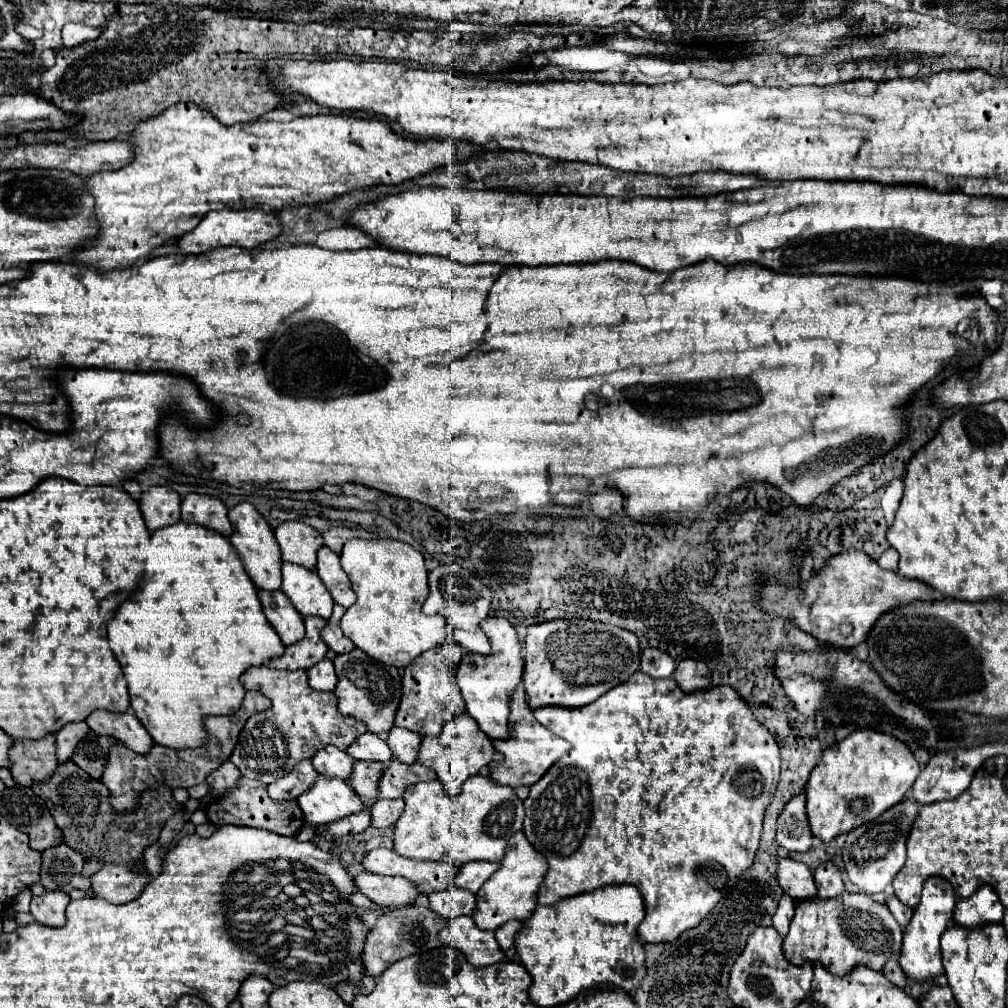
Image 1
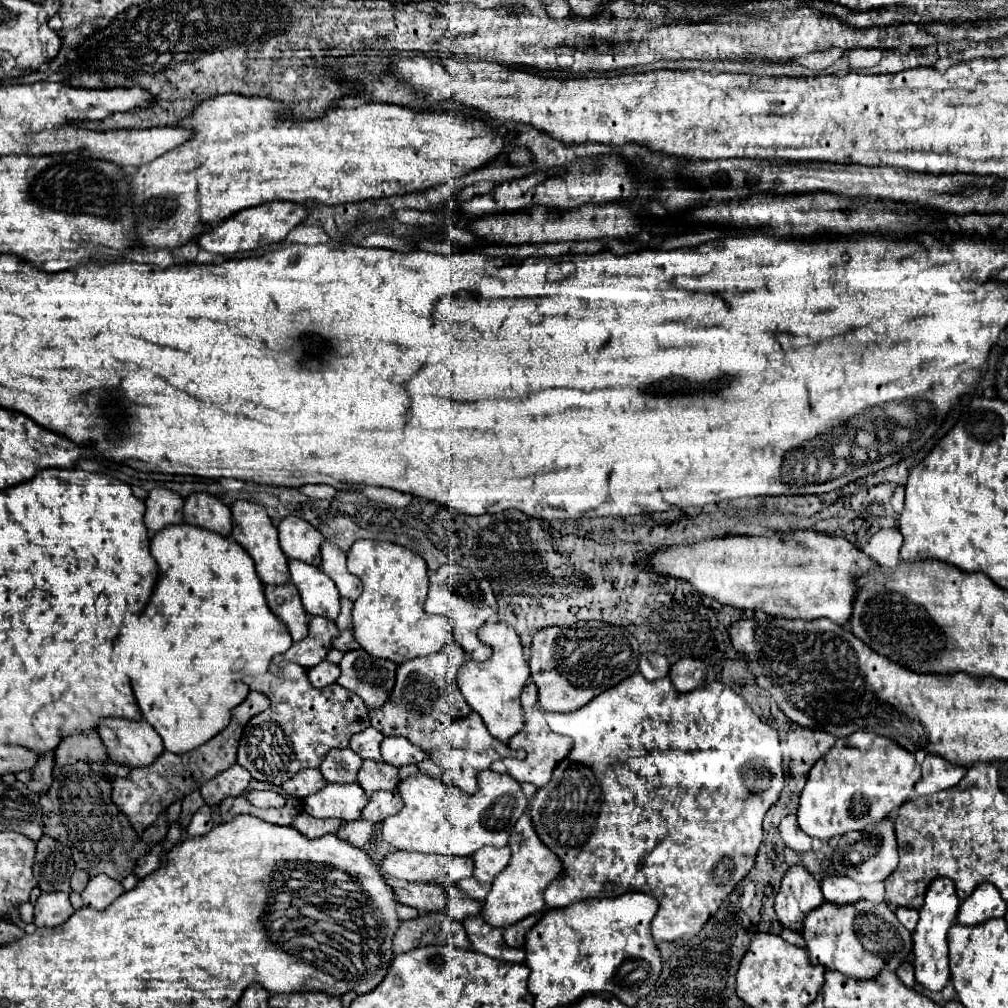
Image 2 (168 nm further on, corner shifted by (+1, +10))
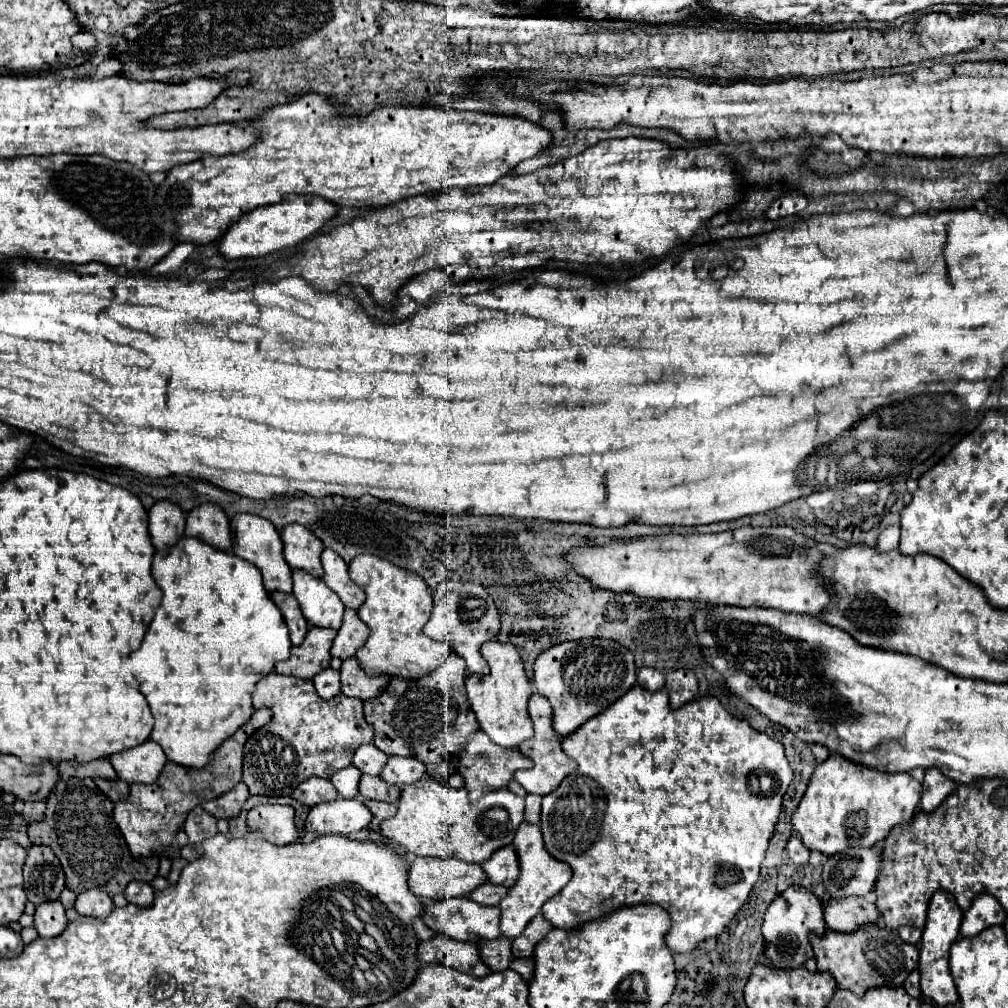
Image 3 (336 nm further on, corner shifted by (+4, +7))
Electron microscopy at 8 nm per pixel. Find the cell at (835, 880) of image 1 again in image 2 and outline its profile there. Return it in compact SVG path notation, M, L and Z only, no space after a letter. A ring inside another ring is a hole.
M827 875L821 881L821 889L823 889L823 897L825 897L827 903L853 905L853 903L857 903L861 899L859 883L847 879L847 877Z

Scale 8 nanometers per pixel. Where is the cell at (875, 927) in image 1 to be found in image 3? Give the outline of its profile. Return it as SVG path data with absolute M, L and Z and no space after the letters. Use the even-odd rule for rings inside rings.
M864 924L856 932L832 932L826 930L822 936L812 934L810 944L820 970L830 970L840 988L852 990L862 996L868 988L876 986L902 986L910 970L918 966L918 948L900 940L894 930L878 924Z

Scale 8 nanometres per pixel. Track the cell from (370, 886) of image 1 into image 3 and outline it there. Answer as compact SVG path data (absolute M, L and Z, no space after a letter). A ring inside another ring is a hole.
M466 896L460 898L448 898L432 904L424 904L420 918L428 928L435 933L444 932L456 940L464 942L480 942L480 940L494 940L500 938L500 908L496 906L482 906L474 900L468 900Z

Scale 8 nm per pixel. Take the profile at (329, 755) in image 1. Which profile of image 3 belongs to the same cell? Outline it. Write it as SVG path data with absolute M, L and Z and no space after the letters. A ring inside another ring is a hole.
M350 764L348 768L340 768L340 772L334 772L328 780L332 782L332 786L338 790L342 798L356 798L360 776L362 772L354 764Z

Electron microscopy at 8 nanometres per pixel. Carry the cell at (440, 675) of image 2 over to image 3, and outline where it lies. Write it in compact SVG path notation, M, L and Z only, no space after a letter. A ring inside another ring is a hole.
M452 652L432 674L418 680L392 678L378 698L364 702L364 718L374 728L374 744L386 754L418 758L436 780L448 778L454 772L454 764L446 760L448 754L462 748L478 730L478 720L466 700L464 678L466 664Z

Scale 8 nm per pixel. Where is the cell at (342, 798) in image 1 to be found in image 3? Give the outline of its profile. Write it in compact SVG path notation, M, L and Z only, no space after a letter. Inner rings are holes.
M338 798L332 802L312 806L304 826L308 830L308 836L320 836L320 834L346 836L366 828L370 820L372 820L372 814L362 800Z

